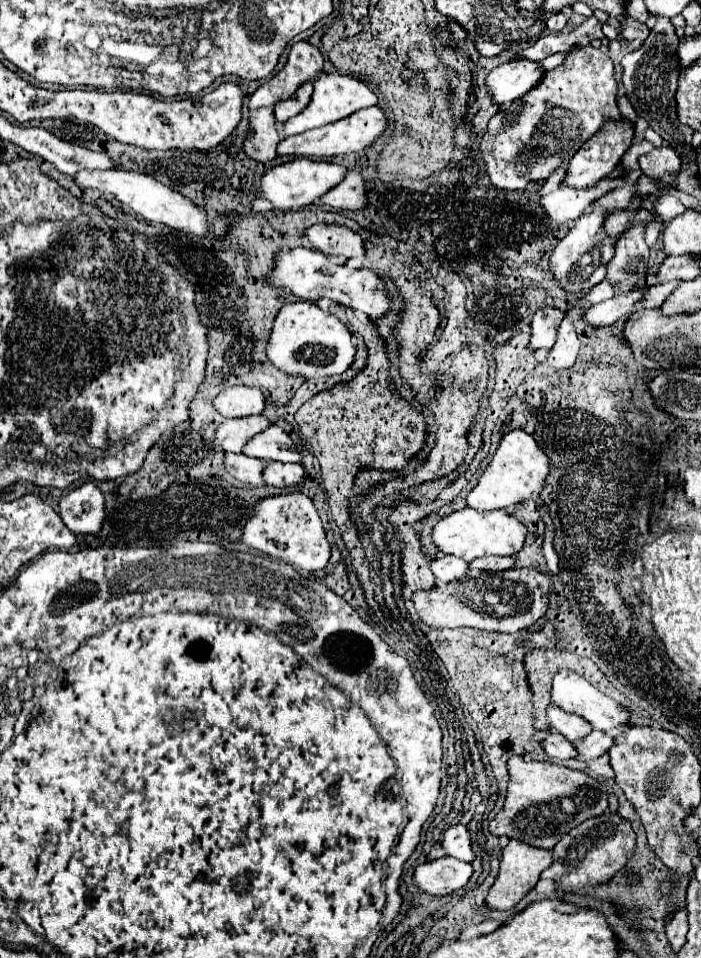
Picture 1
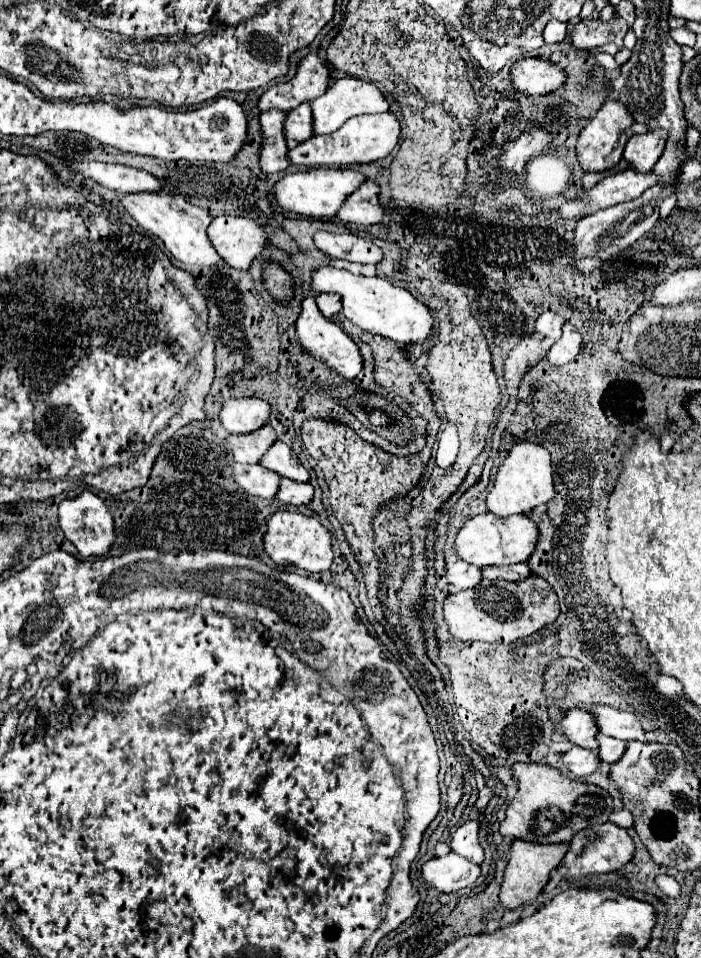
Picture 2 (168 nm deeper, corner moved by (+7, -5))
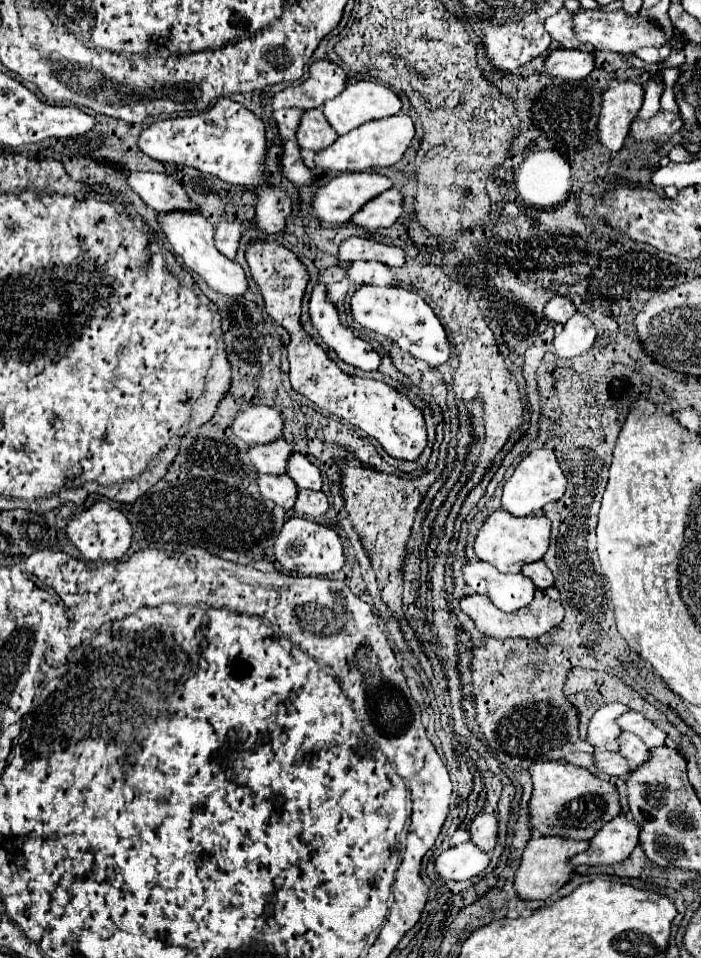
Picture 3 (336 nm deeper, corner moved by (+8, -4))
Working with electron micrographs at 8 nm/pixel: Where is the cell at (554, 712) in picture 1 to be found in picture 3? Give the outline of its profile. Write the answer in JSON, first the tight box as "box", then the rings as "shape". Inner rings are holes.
{"box":[588,703,628,751],"shape":[[[610,703],[606,707],[600,707],[588,723],[588,743],[592,743],[596,749],[618,751],[616,737],[620,733],[620,727],[616,725],[616,717],[624,711],[628,711],[628,707],[622,703]]]}

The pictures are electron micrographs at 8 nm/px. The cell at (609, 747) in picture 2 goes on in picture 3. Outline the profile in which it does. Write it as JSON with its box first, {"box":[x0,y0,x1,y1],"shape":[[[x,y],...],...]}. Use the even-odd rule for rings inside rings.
{"box":[618,733,650,769],"shape":[[[620,733],[618,745],[620,745],[618,753],[628,759],[630,769],[638,767],[638,763],[646,761],[646,755],[650,755],[650,749],[636,735],[630,735],[630,733]]]}

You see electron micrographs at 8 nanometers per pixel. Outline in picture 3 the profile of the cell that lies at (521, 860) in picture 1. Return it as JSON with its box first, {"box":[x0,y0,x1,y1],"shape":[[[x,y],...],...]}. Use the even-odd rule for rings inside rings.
{"box":[514,837,588,901],"shape":[[[530,837],[520,859],[520,867],[514,873],[516,895],[524,901],[548,899],[570,879],[572,867],[568,865],[568,859],[576,853],[586,851],[586,847],[588,847],[588,841],[576,841],[566,837]]]}

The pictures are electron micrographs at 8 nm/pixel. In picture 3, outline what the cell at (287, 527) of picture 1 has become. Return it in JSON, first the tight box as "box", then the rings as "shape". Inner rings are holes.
{"box":[274,517,344,577],"shape":[[[290,517],[282,525],[282,531],[278,533],[278,539],[274,543],[274,553],[276,553],[276,561],[286,571],[292,571],[298,575],[326,577],[340,571],[344,565],[344,553],[342,553],[342,543],[338,533],[332,527],[318,525],[316,521],[310,521],[304,517]]]}

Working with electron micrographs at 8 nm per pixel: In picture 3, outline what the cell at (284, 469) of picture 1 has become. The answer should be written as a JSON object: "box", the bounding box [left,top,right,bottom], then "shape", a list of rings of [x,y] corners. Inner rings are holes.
{"box":[292,489,328,517],"shape":[[[300,489],[292,507],[292,511],[302,517],[316,517],[326,513],[326,509],[328,509],[328,497],[322,491],[310,491],[310,489]]]}

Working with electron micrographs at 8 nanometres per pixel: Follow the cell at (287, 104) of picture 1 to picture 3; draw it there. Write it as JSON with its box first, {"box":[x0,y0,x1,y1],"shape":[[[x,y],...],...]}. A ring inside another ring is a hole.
{"box":[296,109,338,151],"shape":[[[308,109],[300,119],[296,137],[302,149],[320,151],[322,147],[328,147],[330,143],[334,143],[334,137],[338,135],[330,127],[330,123],[326,123],[322,109]]]}

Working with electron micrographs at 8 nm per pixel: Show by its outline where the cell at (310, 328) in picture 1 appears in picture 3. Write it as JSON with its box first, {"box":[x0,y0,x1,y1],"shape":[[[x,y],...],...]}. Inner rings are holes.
{"box":[308,283,380,373],"shape":[[[318,283],[312,291],[308,313],[318,335],[344,363],[364,373],[372,373],[378,369],[380,365],[378,353],[372,349],[370,343],[356,337],[350,329],[346,329],[340,323],[336,307],[326,301],[326,287],[322,283]]]}

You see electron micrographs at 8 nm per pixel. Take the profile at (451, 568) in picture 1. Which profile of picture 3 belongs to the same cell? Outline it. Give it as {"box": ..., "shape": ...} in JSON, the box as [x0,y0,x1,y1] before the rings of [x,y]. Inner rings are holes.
{"box":[462,561,534,611],"shape":[[[468,561],[462,567],[462,579],[466,583],[464,591],[466,595],[470,593],[480,593],[488,595],[494,605],[502,611],[516,611],[520,607],[526,607],[534,595],[534,583],[516,573],[516,575],[506,575],[498,573],[494,565],[486,561]]]}

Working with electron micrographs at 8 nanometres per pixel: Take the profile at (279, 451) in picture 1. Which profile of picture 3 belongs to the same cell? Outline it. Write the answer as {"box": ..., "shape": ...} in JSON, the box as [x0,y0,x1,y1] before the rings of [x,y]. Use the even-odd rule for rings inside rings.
{"box":[286,453,322,491],"shape":[[[292,453],[292,455],[288,457],[286,475],[290,475],[300,489],[316,489],[316,491],[318,491],[318,489],[322,487],[320,469],[314,467],[314,465],[312,465],[304,455],[300,455],[300,453]]]}

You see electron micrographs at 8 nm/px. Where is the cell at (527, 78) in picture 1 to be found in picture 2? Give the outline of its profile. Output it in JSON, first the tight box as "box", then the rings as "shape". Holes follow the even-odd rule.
{"box":[511,58,567,94],"shape":[[[521,58],[511,68],[513,88],[523,94],[549,94],[561,88],[567,76],[567,70],[541,58]]]}

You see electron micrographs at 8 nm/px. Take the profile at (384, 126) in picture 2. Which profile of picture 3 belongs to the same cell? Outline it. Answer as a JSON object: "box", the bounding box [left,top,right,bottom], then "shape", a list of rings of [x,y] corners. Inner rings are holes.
{"box":[314,113,414,171],"shape":[[[396,113],[384,119],[368,121],[350,133],[338,137],[330,147],[322,149],[316,153],[314,165],[322,171],[368,171],[368,169],[380,169],[380,167],[390,167],[400,161],[404,151],[408,149],[410,141],[414,137],[414,123],[408,115]]]}

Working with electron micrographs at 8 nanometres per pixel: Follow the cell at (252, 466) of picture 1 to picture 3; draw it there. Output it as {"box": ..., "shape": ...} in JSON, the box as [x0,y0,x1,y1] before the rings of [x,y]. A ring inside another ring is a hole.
{"box":[258,473,298,509],"shape":[[[258,473],[258,489],[264,499],[270,499],[276,505],[282,505],[286,509],[294,505],[294,495],[298,493],[296,483],[288,475]]]}

